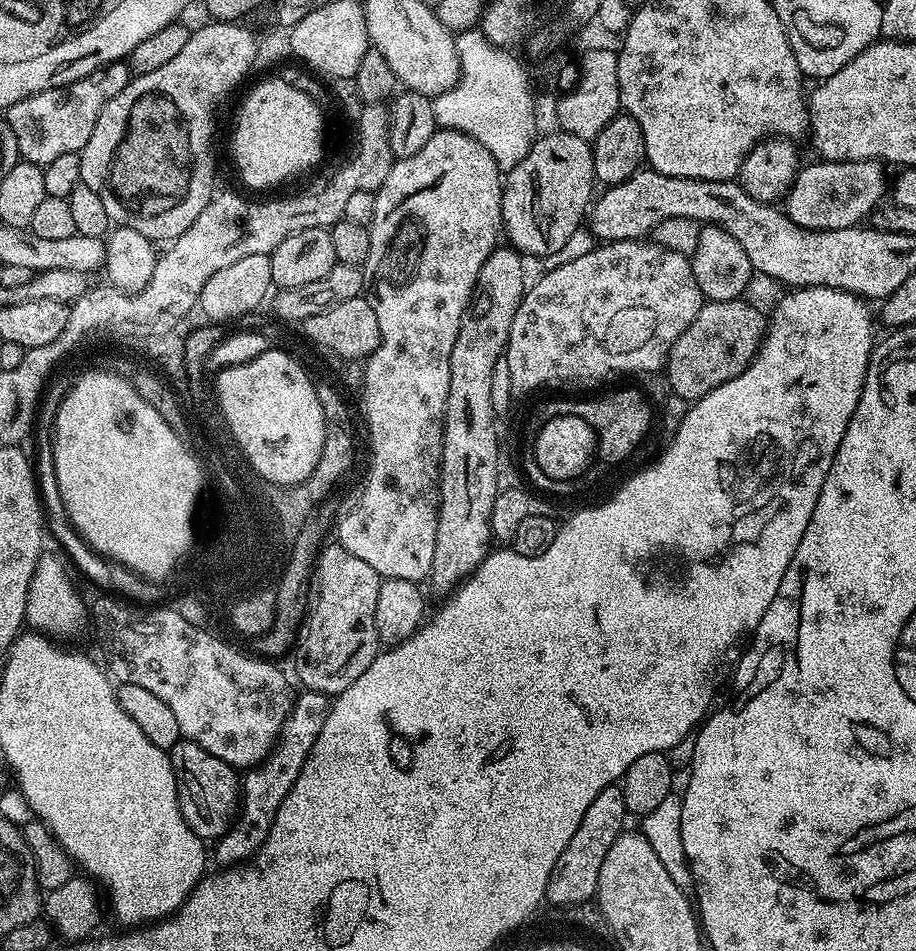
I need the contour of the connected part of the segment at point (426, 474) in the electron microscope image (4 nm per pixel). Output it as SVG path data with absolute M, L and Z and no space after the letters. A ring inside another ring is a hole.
M440 128L414 154L405 160L397 159L392 165L390 174L386 174L386 182L375 192L376 201L370 221L370 254L363 264L366 281L366 299L374 306L374 314L378 314L378 330L380 331L380 348L367 357L363 370L368 374L368 414L371 416L373 439L376 443L376 463L372 473L372 482L367 483L360 496L360 512L348 512L339 517L334 528L334 536L339 544L350 554L362 558L362 562L374 566L374 570L382 578L406 578L424 582L432 575L434 566L434 546L438 538L438 522L440 521L440 459L444 456L444 411L450 394L450 354L454 350L454 342L458 338L460 320L468 311L468 305L476 290L478 270L482 270L482 262L498 246L496 240L502 236L502 171L494 155L478 141L454 129Z

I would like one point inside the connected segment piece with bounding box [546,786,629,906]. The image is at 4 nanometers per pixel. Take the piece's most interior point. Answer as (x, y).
(575, 875)

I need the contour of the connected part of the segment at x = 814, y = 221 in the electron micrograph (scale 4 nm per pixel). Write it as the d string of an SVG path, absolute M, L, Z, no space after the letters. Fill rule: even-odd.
M817 159L815 163L805 163L801 167L786 197L788 217L798 226L814 230L855 228L867 221L872 211L885 199L886 168L881 161Z

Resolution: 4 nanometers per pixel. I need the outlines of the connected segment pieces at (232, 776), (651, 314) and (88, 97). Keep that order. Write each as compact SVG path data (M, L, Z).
M183 738L170 749L168 757L174 770L182 818L186 818L190 830L194 830L194 834L198 834L201 840L219 840L232 827L238 812L242 780L237 769L222 762L222 758L214 758L214 754L202 750L202 746L193 740Z
M641 238L639 240L613 240L595 246L588 254L577 258L574 262L568 262L564 266L558 266L556 270L550 270L538 275L536 281L531 281L530 287L525 291L522 302L518 306L518 314L514 314L514 326L510 326L510 338L508 339L508 351L506 359L510 366L510 382L513 393L532 392L543 384L556 384L559 380L596 380L599 376L608 376L611 372L656 372L665 367L670 346L698 318L698 310L706 303L702 290L694 278L694 270L689 257L665 248L659 242Z
M117 62L107 64L99 72L92 72L73 84L42 90L38 94L30 94L30 98L22 98L22 102L14 102L14 106L6 110L6 119L14 130L14 138L18 138L20 159L43 166L62 154L80 153L94 131L99 112L126 87L129 79L129 65Z

